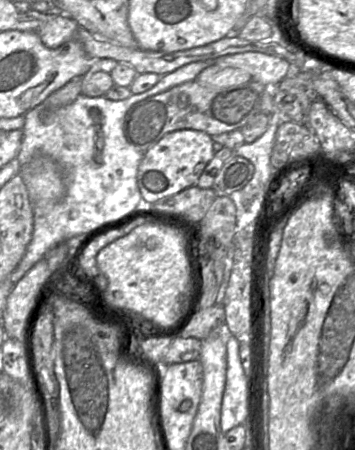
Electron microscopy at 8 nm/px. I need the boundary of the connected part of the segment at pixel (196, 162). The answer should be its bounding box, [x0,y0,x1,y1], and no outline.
[137,129,214,204]

